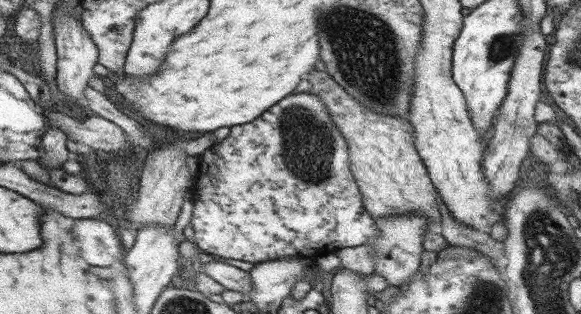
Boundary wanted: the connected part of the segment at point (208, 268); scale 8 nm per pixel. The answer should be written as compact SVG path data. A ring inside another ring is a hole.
M219 260L196 265L198 265L197 268L201 273L222 284L225 289L240 291L244 295L250 293L250 290L252 290L249 273L238 269L238 267L219 262Z

